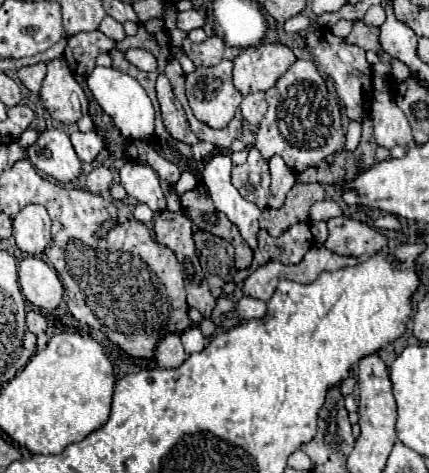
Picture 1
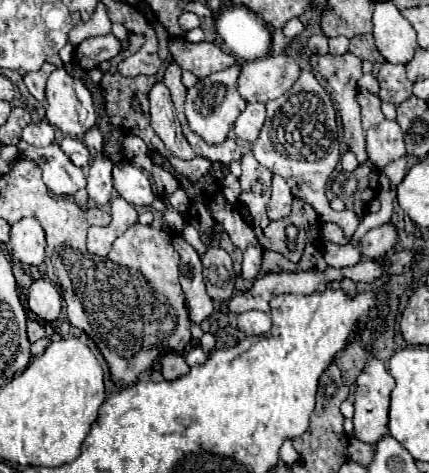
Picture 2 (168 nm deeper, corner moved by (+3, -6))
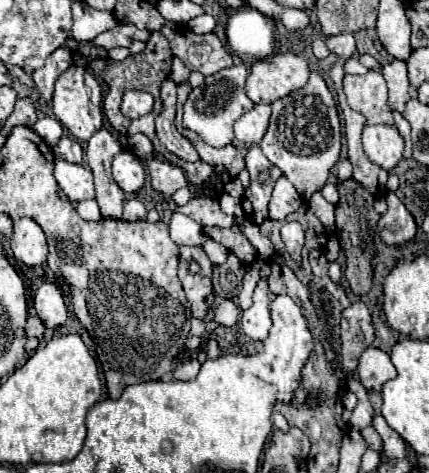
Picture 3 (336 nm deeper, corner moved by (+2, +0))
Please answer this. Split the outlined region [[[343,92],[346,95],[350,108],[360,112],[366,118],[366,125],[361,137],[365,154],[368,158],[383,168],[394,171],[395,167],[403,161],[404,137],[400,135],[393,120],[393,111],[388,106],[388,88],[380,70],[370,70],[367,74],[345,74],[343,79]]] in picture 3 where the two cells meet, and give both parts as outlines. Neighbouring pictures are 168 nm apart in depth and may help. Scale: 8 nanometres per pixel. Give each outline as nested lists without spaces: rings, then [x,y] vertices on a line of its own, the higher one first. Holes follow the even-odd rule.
[[[380,70],[367,74],[345,74],[343,92],[350,108],[366,118],[366,125],[395,124],[388,106],[388,88]]]
[[[396,124],[365,125],[361,141],[368,158],[388,173],[403,161],[404,137]]]

